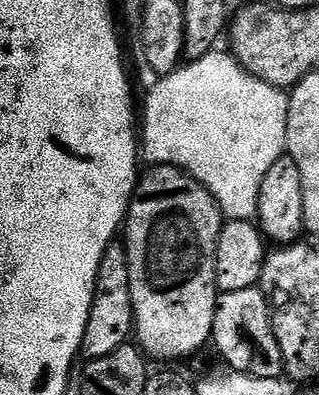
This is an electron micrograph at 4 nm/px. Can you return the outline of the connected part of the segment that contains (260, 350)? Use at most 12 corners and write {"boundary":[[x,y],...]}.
{"boundary":[[221,294],[212,345],[230,371],[282,377],[265,294]]}

